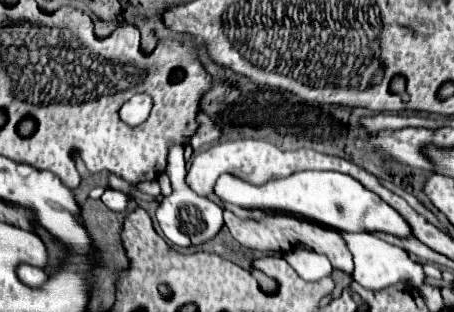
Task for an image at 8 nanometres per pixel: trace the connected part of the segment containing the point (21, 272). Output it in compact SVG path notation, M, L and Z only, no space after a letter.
M19 264L17 266L17 276L23 280L23 284L27 286L41 286L45 280L47 280L47 274L45 270L41 268L35 268L35 266L29 266L29 264Z

